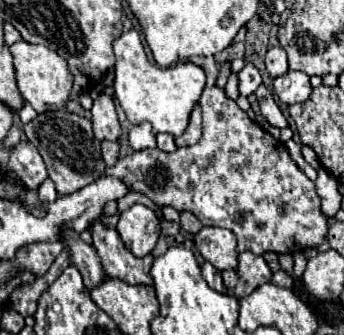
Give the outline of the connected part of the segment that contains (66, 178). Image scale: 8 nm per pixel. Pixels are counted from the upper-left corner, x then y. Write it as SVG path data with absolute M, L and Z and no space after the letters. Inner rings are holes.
M67 110L43 112L43 114L37 114L35 120L27 122L23 126L23 132L25 132L27 140L43 156L43 160L47 164L49 178L55 182L59 196L73 194L73 192L85 188L89 182L95 182L99 176L103 176L105 162L101 158L99 140L95 140L95 136L93 136L89 118L83 118L79 114L71 114ZM75 134L77 134L77 140L75 140Z

